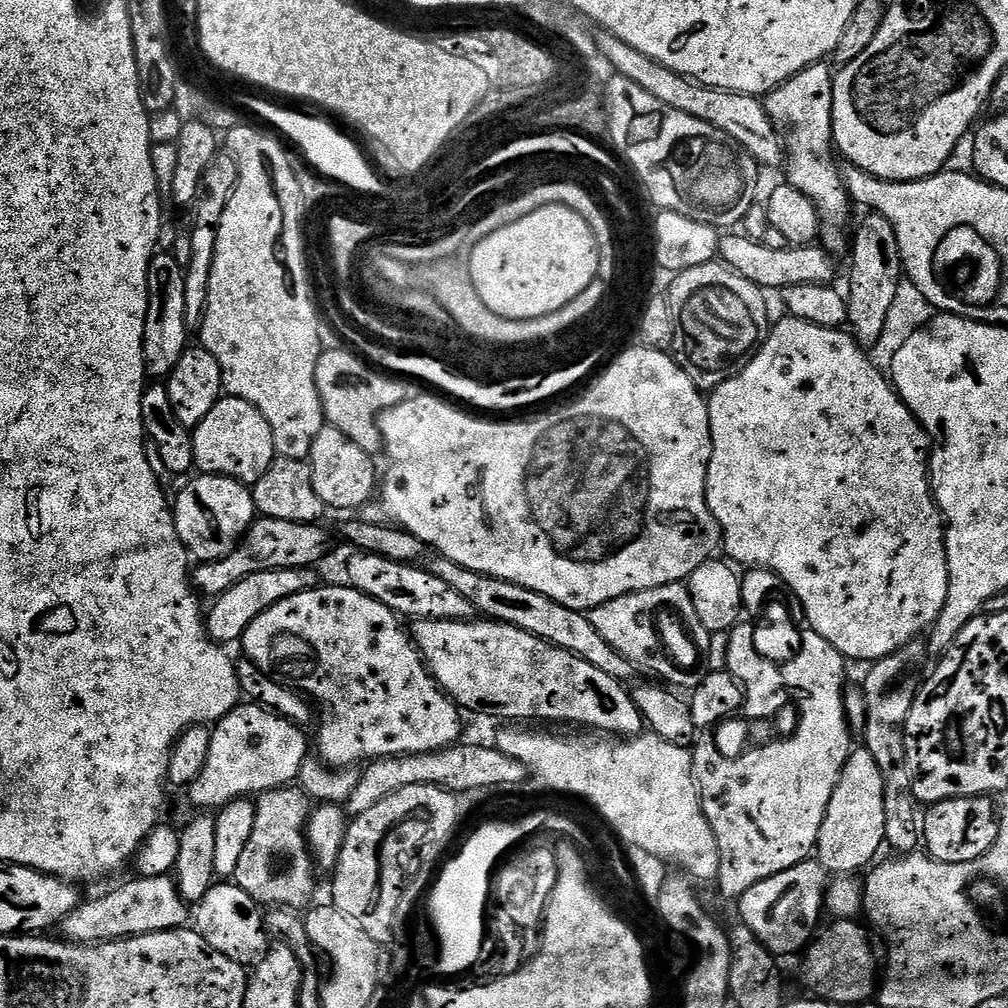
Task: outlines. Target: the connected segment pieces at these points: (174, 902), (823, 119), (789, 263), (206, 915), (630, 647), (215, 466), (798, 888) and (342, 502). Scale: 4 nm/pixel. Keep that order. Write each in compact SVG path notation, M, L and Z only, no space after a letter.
M171 875L135 879L118 885L101 900L85 899L80 907L66 914L58 926L59 935L73 944L105 944L111 940L125 940L128 936L183 928L189 923L189 905L181 898Z
M821 62L804 68L797 76L791 76L784 84L777 86L773 92L767 93L762 100L766 114L775 126L784 146L786 169L788 168L787 183L793 184L797 190L812 200L814 207L819 212L819 219L825 225L826 223L842 223L844 215L847 214L848 208L850 209L848 191L844 180L840 177L841 165L836 164L837 157L834 155L832 142L832 82L834 72L826 65L827 63Z
M728 234L719 241L718 256L733 272L742 278L754 282L765 290L779 290L798 286L799 284L818 284L821 286L829 283L832 276L832 260L823 247L820 246L789 246L786 250L770 250L763 242L752 240L743 234Z
M234 882L213 883L206 898L195 905L194 928L206 942L210 942L210 946L214 946L214 950L218 950L218 954L226 954L226 958L245 966L259 961L270 944L261 905Z
M683 583L667 584L654 590L642 590L629 596L614 598L602 606L593 608L591 612L587 613L587 617L594 626L594 630L598 630L598 634L602 634L602 638L606 638L606 642L610 642L610 646L614 646L614 650L623 652L625 658L632 664L639 666L641 669L649 668L654 675L661 676L661 678L656 678L663 681L665 685L691 690L699 685L697 680L683 676L683 673L671 669L663 654L664 647L654 644L654 638L651 636L651 610L656 607L656 604L676 604L684 612L684 616L687 616L690 623L694 625L697 637L701 639L701 644L713 647L713 633L708 632L706 626L702 626L701 620L698 619L698 610L694 610L694 602Z
M221 395L214 410L210 410L210 414L206 414L198 427L191 429L191 433L195 467L209 476L229 476L251 486L262 478L262 474L266 474L270 462L277 457L270 422L266 422L266 418L262 418L250 402L237 396Z
M853 747L838 778L838 786L834 786L834 794L818 834L816 852L821 865L816 858L809 858L790 870L782 870L782 874L774 874L774 878L758 882L758 886L750 886L750 890L746 890L738 901L740 916L744 919L741 920L743 927L750 929L773 954L799 953L806 944L806 940L800 937L800 919L825 911L826 889L830 883L828 872L856 874L852 872L859 868L867 869L877 859L875 856L879 854L880 847L885 847L885 834L886 802L882 770L878 770L878 762L874 762L874 754L870 754L868 748Z
M331 426L322 429L318 438L314 438L310 463L314 490L318 498L322 498L325 509L337 508L340 512L348 512L344 514L352 514L363 504L373 503L375 496L372 495L375 492L377 495L378 492L377 461L370 454L366 454L366 450L361 450L356 443L350 442L350 438L342 434L342 430Z

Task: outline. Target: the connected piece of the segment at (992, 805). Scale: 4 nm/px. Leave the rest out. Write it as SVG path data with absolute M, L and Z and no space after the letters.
M992 796L950 798L931 805L923 813L922 844L927 855L938 862L965 864L986 855L998 838L999 829L998 804Z

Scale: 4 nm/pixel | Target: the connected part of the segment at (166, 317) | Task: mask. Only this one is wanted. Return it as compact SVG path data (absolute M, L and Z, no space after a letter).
M170 254L153 255L148 264L148 309L146 310L146 330L144 331L144 370L149 377L167 378L178 366L178 358L182 358L184 349L189 347L190 329L186 322L186 278L184 268L174 262Z

